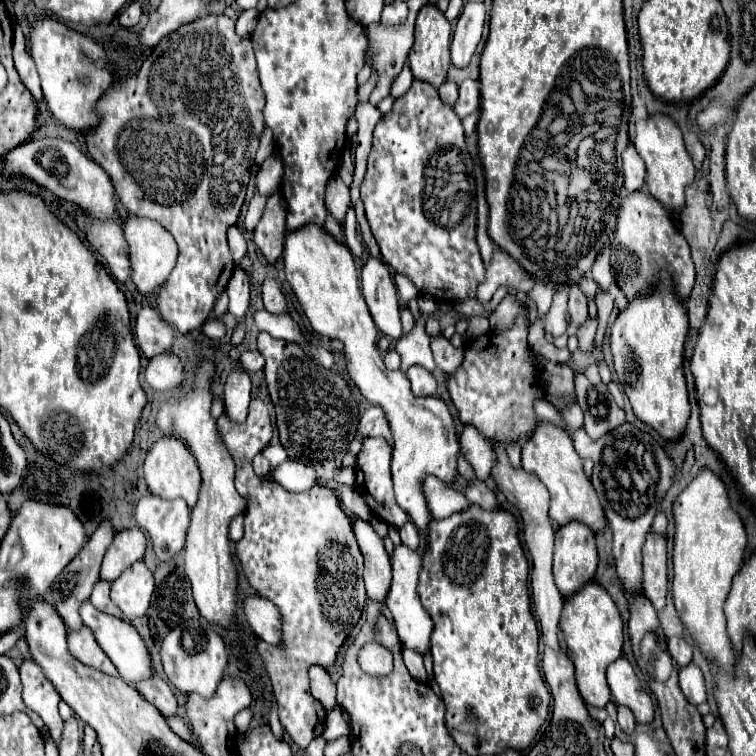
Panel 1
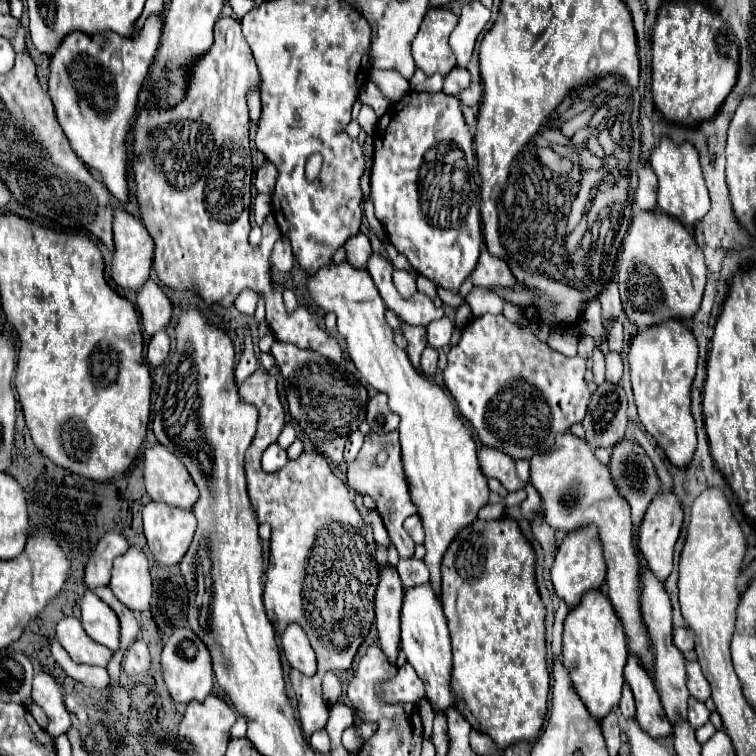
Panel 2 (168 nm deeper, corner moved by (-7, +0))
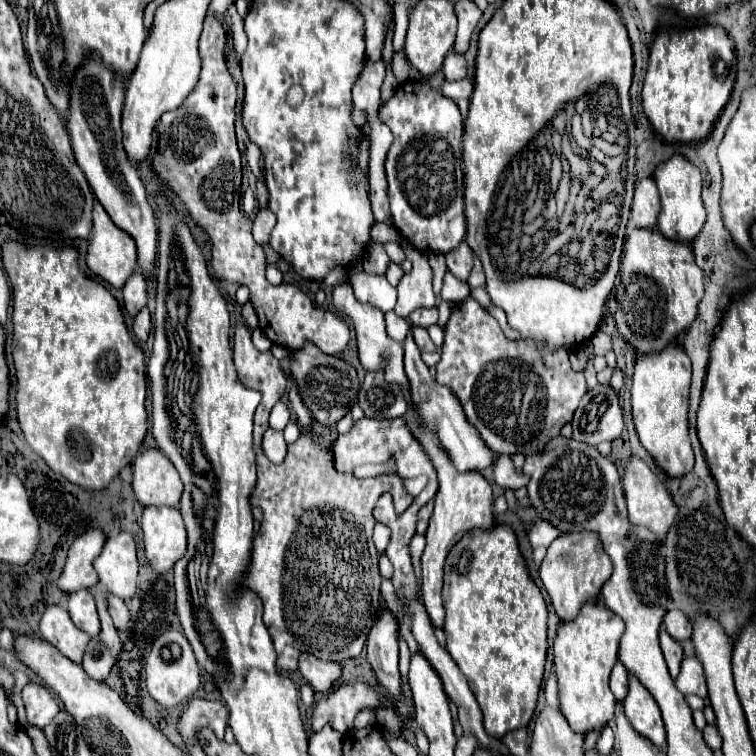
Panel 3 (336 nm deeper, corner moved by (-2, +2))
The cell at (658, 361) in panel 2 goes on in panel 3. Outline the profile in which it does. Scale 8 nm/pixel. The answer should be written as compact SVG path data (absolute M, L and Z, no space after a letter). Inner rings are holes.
M672 343L666 351L636 359L632 377L632 415L644 449L670 477L684 477L694 467L694 453L688 439L688 391L692 367L682 347Z

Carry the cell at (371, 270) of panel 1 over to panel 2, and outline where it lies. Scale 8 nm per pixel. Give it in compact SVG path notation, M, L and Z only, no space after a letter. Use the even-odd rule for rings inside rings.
M401 321L399 331L401 331L401 333L405 335L405 339L407 339L407 355L409 355L411 363L415 365L417 371L421 371L421 369L419 369L419 359L421 359L423 349L427 347L425 327L415 327L415 325L411 327L411 325L407 325L405 321Z

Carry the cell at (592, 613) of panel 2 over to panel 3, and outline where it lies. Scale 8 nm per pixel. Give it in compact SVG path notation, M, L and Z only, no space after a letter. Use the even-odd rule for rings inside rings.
M586 603L574 621L562 623L554 639L554 671L558 679L560 711L574 733L600 731L614 717L614 693L610 691L610 671L618 659L618 643L624 631L622 619L602 603Z

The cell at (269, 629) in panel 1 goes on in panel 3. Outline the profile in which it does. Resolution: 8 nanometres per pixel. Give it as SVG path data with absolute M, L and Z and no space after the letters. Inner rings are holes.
M302 653L300 655L300 673L310 683L314 691L328 693L342 675L342 665L334 661L322 661L314 655Z

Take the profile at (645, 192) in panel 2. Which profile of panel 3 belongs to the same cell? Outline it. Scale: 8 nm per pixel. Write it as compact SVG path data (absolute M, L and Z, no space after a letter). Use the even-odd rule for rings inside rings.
M652 177L638 181L634 203L632 203L632 223L636 227L654 229L660 211L660 195Z

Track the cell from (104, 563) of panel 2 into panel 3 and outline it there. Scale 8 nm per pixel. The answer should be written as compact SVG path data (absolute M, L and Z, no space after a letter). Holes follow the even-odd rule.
M90 529L74 541L74 545L68 549L62 575L58 577L60 591L68 595L78 589L88 589L98 583L98 575L92 567L92 561L94 557L100 555L104 541L106 541L106 535L98 529Z

